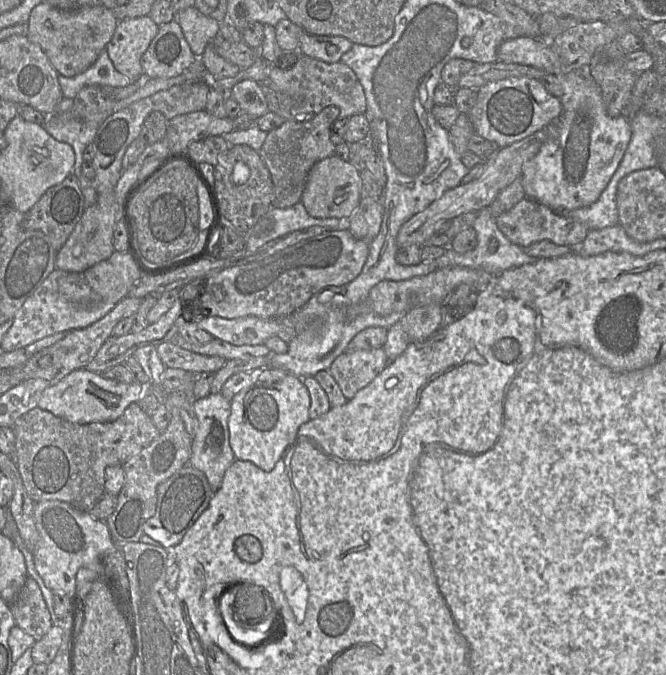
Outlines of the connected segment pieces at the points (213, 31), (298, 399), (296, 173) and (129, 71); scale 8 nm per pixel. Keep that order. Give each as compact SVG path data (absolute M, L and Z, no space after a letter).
M195 7L176 14L176 20L192 53L196 57L201 57L207 45L217 37L220 23L203 15Z
M287 374L274 383L257 382L231 399L229 443L238 460L251 461L269 472L295 440L299 427L310 420L310 395L303 379Z
M329 106L309 121L285 121L280 127L267 133L258 153L272 178L274 187L272 207L284 209L300 202L312 167L325 158L335 156L336 146L331 141L331 126L339 113L338 107Z
M149 16L118 21L105 51L114 68L131 83L144 75L141 57L156 36L158 29L159 26Z

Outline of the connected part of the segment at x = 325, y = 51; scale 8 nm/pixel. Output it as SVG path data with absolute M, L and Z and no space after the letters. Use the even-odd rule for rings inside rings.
M303 32L299 37L298 51L325 63L335 63L341 61L342 55L352 46L351 41L341 36L319 36Z

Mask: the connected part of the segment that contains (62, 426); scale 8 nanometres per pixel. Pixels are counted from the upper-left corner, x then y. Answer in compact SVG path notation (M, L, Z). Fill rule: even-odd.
M137 403L130 404L115 421L74 424L38 407L18 418L13 427L15 452L12 460L27 494L34 502L65 502L89 512L105 492L105 469L123 466L162 433Z

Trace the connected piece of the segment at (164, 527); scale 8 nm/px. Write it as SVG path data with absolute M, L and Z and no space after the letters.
M189 463L157 487L157 505L153 517L144 525L144 533L164 548L174 548L200 514L208 507L215 491L205 474Z

